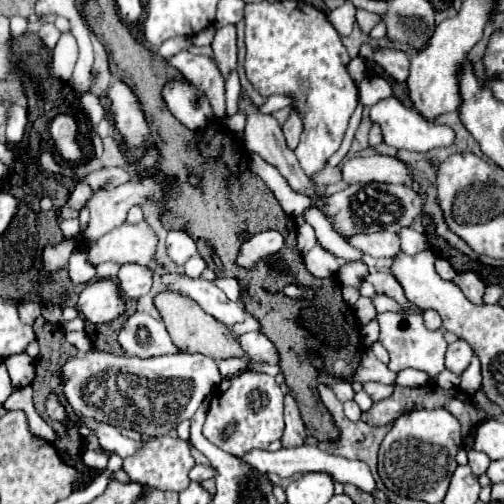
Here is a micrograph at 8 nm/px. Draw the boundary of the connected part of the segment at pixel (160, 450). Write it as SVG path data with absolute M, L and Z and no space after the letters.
M156 437L146 439L144 449L136 451L132 457L124 459L124 471L128 473L130 481L142 483L146 487L154 487L160 491L182 491L188 487L188 471L194 467L194 459L188 451L186 441L172 439L172 437Z

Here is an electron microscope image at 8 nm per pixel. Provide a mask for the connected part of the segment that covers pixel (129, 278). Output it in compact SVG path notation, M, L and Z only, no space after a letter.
M122 265L118 271L118 285L124 297L140 299L152 287L152 271L142 265Z

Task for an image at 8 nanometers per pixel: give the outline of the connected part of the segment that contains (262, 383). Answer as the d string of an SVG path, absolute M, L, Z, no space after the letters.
M246 369L238 377L222 381L222 385L216 389L210 401L202 433L210 443L220 447L222 451L240 457L250 449L266 449L272 441L282 437L284 431L282 409L284 393L276 385L274 377Z

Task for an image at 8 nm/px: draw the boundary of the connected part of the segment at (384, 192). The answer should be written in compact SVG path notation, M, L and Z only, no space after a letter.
M354 183L334 195L320 197L316 205L330 219L332 229L340 237L350 239L354 235L368 235L368 233L378 233L378 231L398 233L400 229L410 227L414 219L422 215L424 201L426 201L426 195L418 193L412 187L386 185L386 183L366 183L366 185Z

